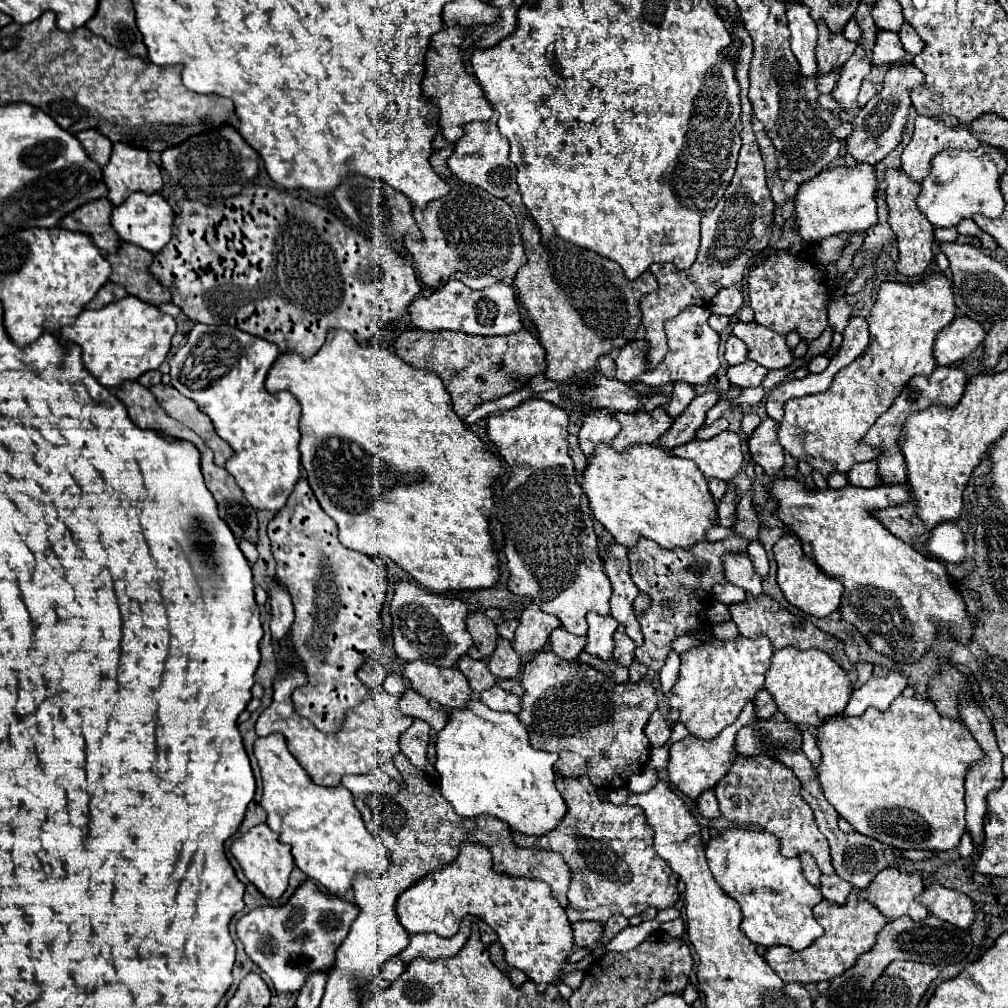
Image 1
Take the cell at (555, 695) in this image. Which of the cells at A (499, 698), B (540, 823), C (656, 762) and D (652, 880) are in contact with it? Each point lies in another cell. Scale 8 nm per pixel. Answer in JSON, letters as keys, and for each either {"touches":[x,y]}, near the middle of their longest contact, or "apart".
{"A":{"touches":[520,705]},"B":{"touches":[534,747]},"C":{"touches":[648,757]},"D":{"touches":[578,777]}}

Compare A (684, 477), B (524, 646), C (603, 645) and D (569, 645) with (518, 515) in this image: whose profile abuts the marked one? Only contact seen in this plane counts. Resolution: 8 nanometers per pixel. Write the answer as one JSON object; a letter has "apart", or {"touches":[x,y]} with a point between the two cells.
{"A":{"touches":[580,485]},"B":{"touches":[545,612]},"C":{"touches":[586,617]},"D":{"touches":[572,633]}}

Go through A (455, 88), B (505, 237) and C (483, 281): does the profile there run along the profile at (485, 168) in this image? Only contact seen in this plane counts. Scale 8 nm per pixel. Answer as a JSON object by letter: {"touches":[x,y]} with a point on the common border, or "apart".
{"A":{"touches":[468,123]},"B":{"touches":[478,187]},"C":"apart"}

